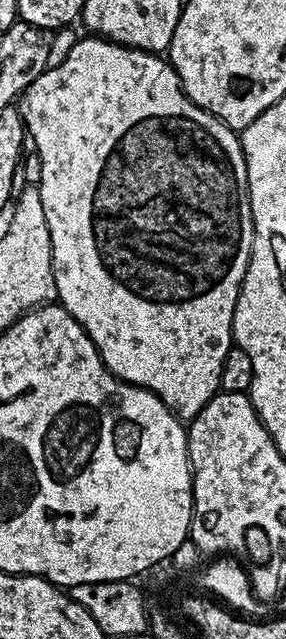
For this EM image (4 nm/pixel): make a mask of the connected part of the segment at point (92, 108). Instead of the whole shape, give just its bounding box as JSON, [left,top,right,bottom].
[18,37,252,421]

